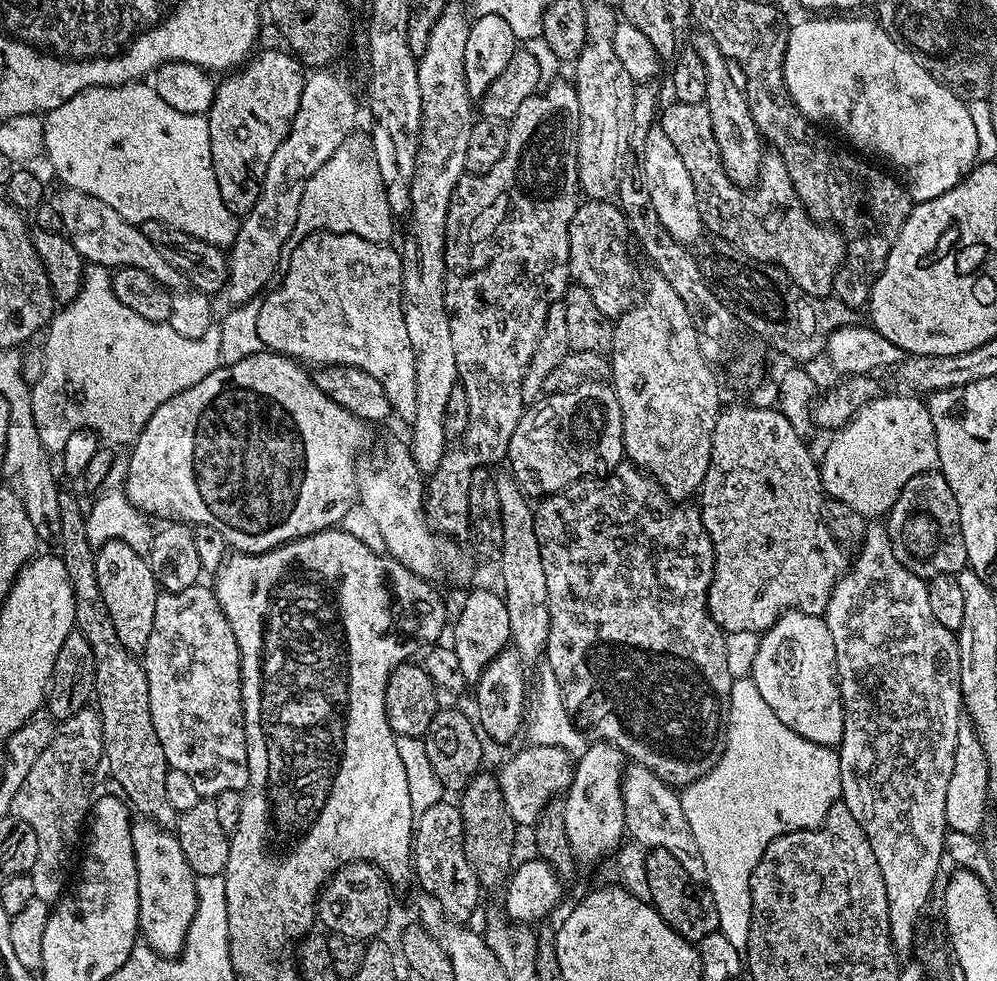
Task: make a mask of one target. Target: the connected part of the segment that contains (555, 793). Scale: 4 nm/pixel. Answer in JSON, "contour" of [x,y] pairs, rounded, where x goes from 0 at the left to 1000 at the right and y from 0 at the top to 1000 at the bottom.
{"contour":[[[529,759],[530,762],[518,767],[499,786],[504,813],[508,818],[508,826],[519,842],[537,841],[545,824],[553,815],[568,808],[573,800],[576,773],[562,761]]]}

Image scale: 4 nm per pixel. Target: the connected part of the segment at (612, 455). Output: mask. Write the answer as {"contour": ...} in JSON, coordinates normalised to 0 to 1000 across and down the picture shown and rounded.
{"contour":[[[599,385],[576,393],[576,398],[547,403],[537,412],[527,415],[524,426],[516,438],[516,446],[512,446],[508,473],[514,476],[513,484],[527,506],[545,508],[551,506],[553,502],[564,499],[569,493],[575,493],[578,489],[609,483],[619,477],[626,468],[624,418],[620,414],[620,406],[613,390]]]}

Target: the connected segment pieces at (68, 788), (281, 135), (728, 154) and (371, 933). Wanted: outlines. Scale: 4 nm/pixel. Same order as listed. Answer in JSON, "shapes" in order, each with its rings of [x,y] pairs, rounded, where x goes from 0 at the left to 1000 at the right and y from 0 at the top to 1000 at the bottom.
{"shapes":[[[[91,721],[83,722],[55,743],[52,755],[46,765],[42,765],[42,769],[38,769],[38,777],[30,781],[26,797],[22,797],[18,809],[14,809],[11,831],[22,834],[22,838],[38,850],[38,876],[30,892],[36,916],[49,924],[55,923],[69,904],[68,884],[71,881],[73,884],[82,856],[82,845],[90,828],[88,786],[96,778],[101,778],[103,769],[104,748],[99,725]]],[[[258,52],[244,68],[226,76],[218,85],[215,104],[207,116],[211,128],[211,157],[215,165],[215,181],[219,186],[223,206],[227,206],[229,213],[239,222],[243,222],[255,210],[255,206],[259,206],[261,191],[267,181],[267,169],[271,169],[275,153],[283,149],[295,124],[295,116],[299,116],[307,69],[292,52],[284,52]]],[[[702,35],[696,44],[696,50],[707,67],[708,94],[705,105],[712,112],[712,128],[716,133],[716,145],[720,145],[722,167],[726,170],[726,176],[732,181],[732,186],[736,186],[742,192],[753,193],[763,182],[768,147],[752,116],[750,98],[743,83],[736,76],[732,62],[726,58],[724,51],[720,51],[714,37]]],[[[373,879],[344,881],[333,890],[328,901],[321,906],[317,918],[320,941],[330,946],[330,951],[368,960],[380,955],[393,934],[393,909],[385,890]]]]}

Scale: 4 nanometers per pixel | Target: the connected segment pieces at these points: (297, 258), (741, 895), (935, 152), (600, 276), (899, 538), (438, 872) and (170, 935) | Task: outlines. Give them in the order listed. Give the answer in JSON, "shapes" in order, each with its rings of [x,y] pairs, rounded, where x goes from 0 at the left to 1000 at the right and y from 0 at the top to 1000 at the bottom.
{"shapes":[[[[313,236],[310,241],[304,242],[298,249],[301,250],[292,254],[294,262],[291,266],[291,275],[288,276],[286,282],[280,283],[276,293],[264,303],[265,308],[263,306],[260,309],[258,332],[264,354],[268,358],[279,359],[281,362],[288,363],[298,369],[310,367],[311,370],[317,371],[316,373],[345,372],[369,379],[371,385],[379,385],[379,389],[383,389],[383,398],[387,398],[387,406],[391,406],[394,421],[398,425],[401,423],[405,430],[412,430],[415,426],[415,420],[419,418],[419,389],[415,377],[415,357],[411,353],[411,340],[407,340],[405,297],[403,296],[403,283],[405,282],[403,271],[405,267],[402,258],[398,254],[396,257],[393,251],[389,249],[367,247],[367,243],[359,243],[359,239],[347,239],[346,236]]],[[[738,691],[732,703],[724,769],[706,791],[686,801],[681,812],[692,850],[696,850],[696,858],[700,858],[704,883],[708,883],[705,900],[716,915],[716,924],[720,924],[720,949],[728,952],[736,968],[749,971],[754,939],[752,895],[756,883],[760,883],[760,875],[764,875],[768,862],[772,862],[776,854],[805,844],[818,844],[828,834],[832,822],[840,820],[843,815],[843,768],[839,762],[820,760],[820,756],[796,748],[792,740],[784,740],[780,728],[768,720],[754,692]]],[[[810,18],[814,20],[806,20],[803,24],[794,24],[790,34],[790,46],[788,47],[788,59],[786,60],[786,90],[790,93],[790,98],[794,105],[802,115],[815,124],[821,124],[823,127],[836,126],[849,142],[850,146],[856,152],[862,153],[864,156],[876,155],[879,159],[884,159],[888,163],[888,168],[896,167],[899,171],[904,171],[911,178],[909,191],[912,200],[916,205],[936,204],[945,198],[949,198],[949,194],[953,194],[957,190],[961,190],[961,186],[966,183],[981,166],[979,158],[983,155],[983,135],[979,131],[979,122],[975,119],[975,114],[970,105],[964,102],[962,98],[958,98],[953,92],[949,92],[949,88],[945,88],[945,84],[941,84],[923,66],[923,62],[907,48],[906,44],[890,28],[878,24],[875,20],[830,20],[835,18]]],[[[587,203],[579,211],[576,222],[572,222],[571,282],[588,296],[592,296],[592,304],[596,304],[600,316],[604,316],[604,320],[608,320],[611,324],[624,321],[629,314],[634,313],[640,302],[640,294],[638,298],[638,269],[634,266],[634,261],[630,258],[625,243],[622,242],[622,236],[629,238],[630,235],[630,223],[626,220],[625,214],[609,204]]],[[[942,479],[926,481],[901,504],[894,522],[889,526],[891,547],[897,565],[919,587],[959,587],[969,579],[971,566],[969,552],[965,552],[965,532],[961,528],[961,512],[957,512],[957,499]]],[[[442,813],[431,826],[420,829],[413,853],[413,883],[424,908],[441,920],[450,938],[469,940],[476,932],[483,906],[467,875],[463,830],[456,819],[448,820],[448,814]]],[[[140,834],[132,841],[134,875],[138,883],[139,953],[152,969],[165,977],[176,977],[185,968],[185,961],[200,924],[197,890],[194,889],[179,854],[168,843]]]]}

